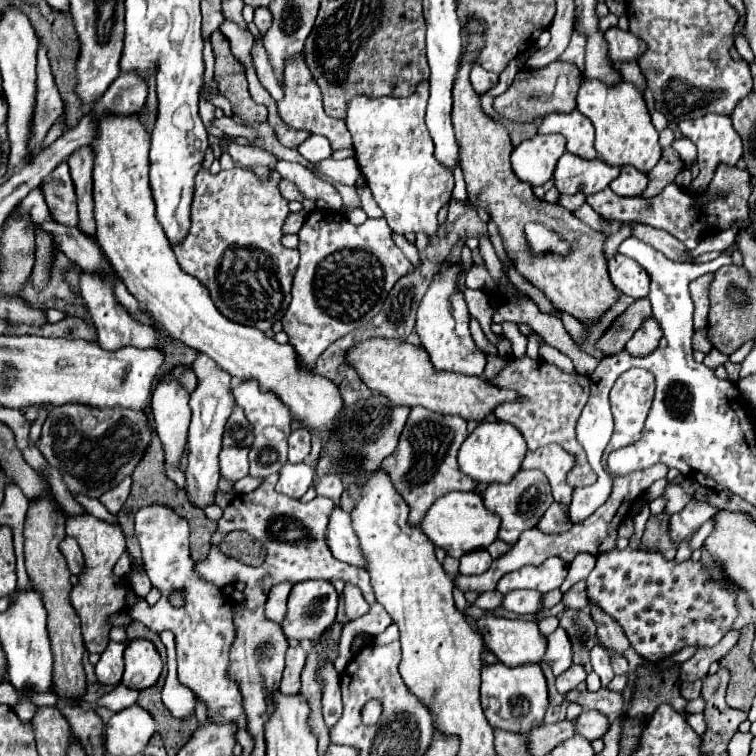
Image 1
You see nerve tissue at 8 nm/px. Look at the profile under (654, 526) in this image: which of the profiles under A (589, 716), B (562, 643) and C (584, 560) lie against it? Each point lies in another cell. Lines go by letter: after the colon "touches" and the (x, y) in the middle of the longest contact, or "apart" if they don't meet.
A: apart
B: apart
C: apart

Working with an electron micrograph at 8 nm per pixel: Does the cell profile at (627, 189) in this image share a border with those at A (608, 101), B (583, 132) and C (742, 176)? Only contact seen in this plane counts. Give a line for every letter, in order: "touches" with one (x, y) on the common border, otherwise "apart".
A: touches (634, 167)
B: apart
C: touches (621, 195)

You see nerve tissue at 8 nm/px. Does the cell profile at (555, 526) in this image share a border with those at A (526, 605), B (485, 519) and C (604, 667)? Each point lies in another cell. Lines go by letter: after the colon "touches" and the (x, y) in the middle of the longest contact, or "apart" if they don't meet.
A: apart
B: apart
C: apart

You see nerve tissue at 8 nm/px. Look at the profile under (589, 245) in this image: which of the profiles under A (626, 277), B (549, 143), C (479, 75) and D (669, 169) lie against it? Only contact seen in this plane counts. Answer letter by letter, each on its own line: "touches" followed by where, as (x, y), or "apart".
A: touches (610, 277)
B: touches (514, 171)
C: touches (470, 80)
D: apart

